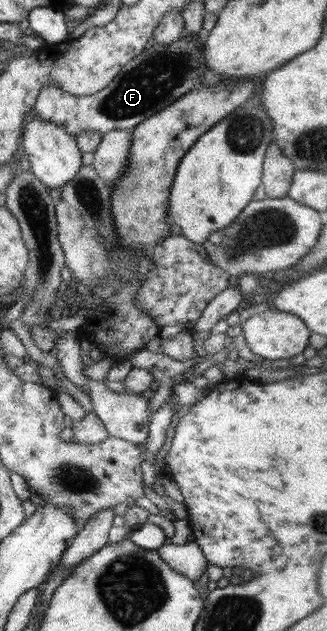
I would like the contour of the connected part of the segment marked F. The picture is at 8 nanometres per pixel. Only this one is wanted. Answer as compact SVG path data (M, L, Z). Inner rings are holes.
M184 34L171 44L150 43L115 76L104 90L90 96L75 97L59 86L43 86L31 116L57 123L75 137L79 132L99 132L102 136L113 130L133 131L138 122L165 110L181 96L201 86L204 72L204 34Z

